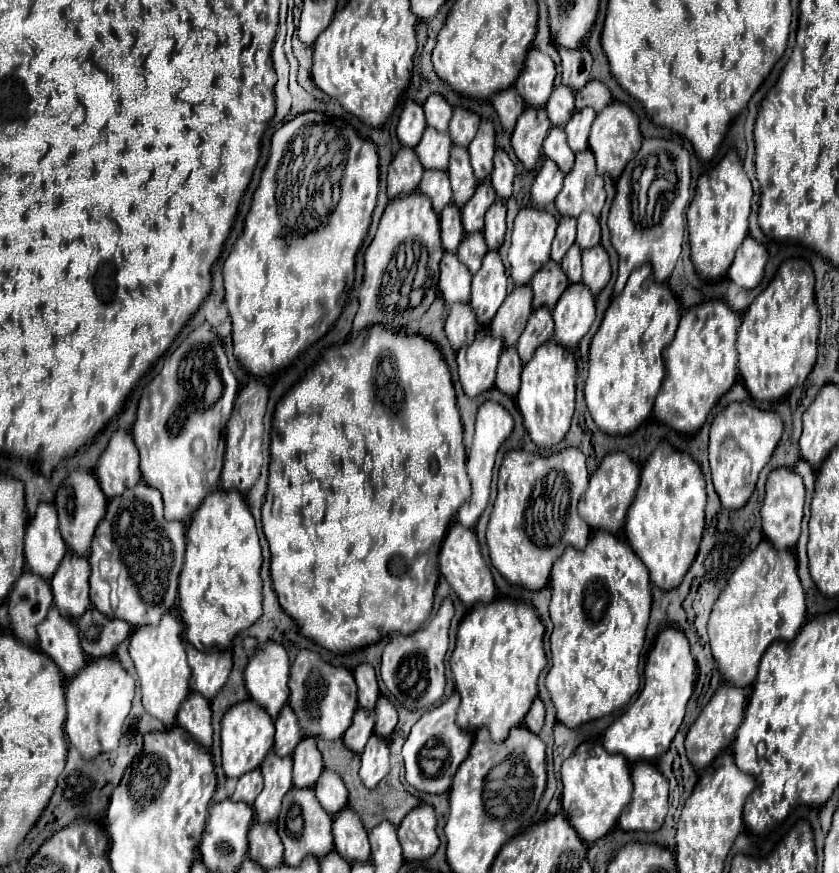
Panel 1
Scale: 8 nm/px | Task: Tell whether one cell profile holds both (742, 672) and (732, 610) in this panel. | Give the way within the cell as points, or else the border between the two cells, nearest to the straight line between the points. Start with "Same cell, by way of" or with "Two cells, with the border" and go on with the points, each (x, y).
Same cell, by way of (733, 641)

